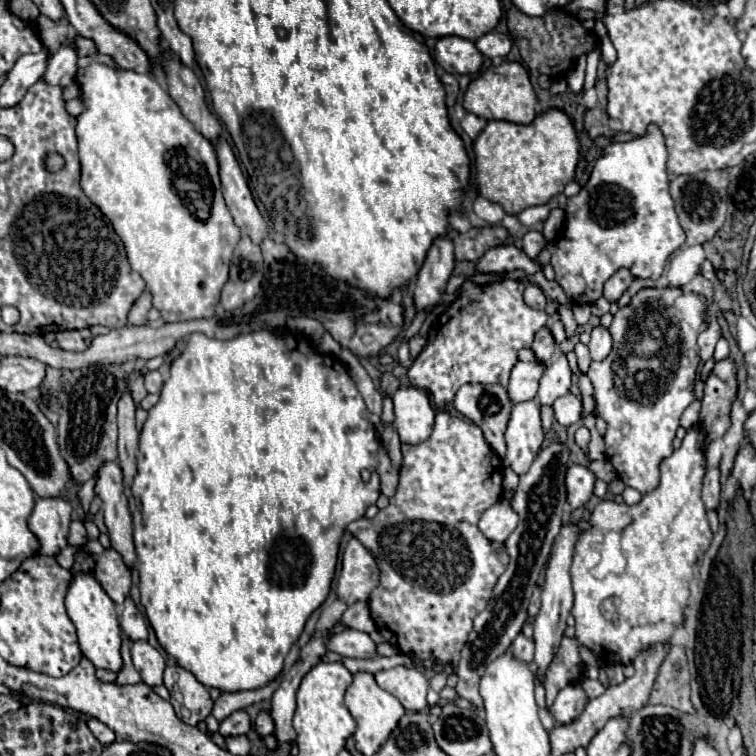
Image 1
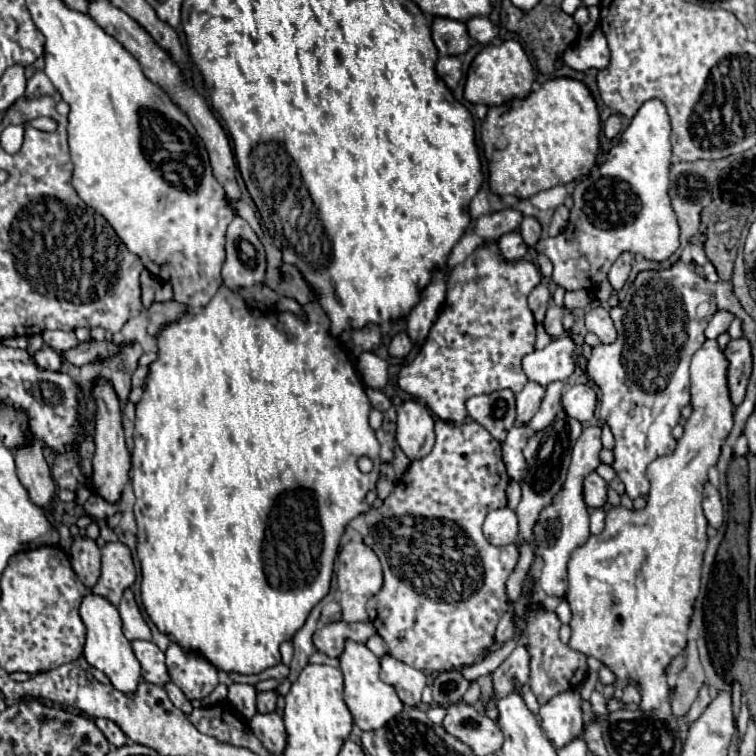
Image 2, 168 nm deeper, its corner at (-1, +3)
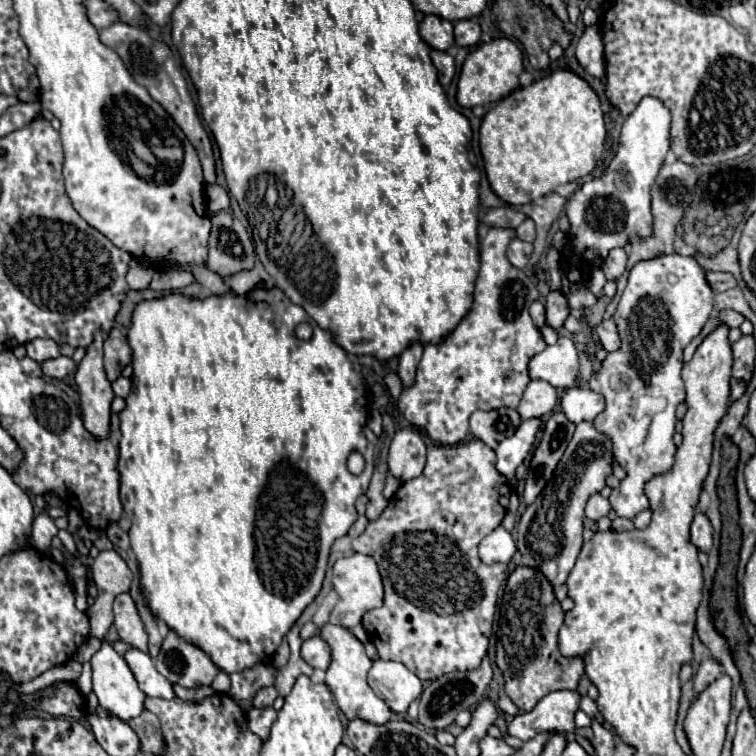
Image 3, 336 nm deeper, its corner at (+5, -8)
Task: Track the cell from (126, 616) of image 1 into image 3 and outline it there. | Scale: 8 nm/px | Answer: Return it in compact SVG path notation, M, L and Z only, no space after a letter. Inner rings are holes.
M120 594L114 600L114 628L120 636L120 640L132 648L138 648L146 652L146 632L142 626L142 620L138 616L138 610L134 606L134 600L130 594Z

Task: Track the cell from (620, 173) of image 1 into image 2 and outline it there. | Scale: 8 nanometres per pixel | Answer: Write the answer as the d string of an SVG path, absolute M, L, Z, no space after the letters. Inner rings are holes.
M650 99L632 117L630 125L622 133L622 139L610 149L606 161L576 183L572 193L574 207L570 211L570 221L566 229L558 237L548 237L536 243L536 251L544 253L554 265L552 279L556 285L562 285L566 291L576 291L576 289L594 291L608 277L608 271L612 263L620 257L620 253L630 251L646 259L664 261L678 249L680 229L668 197L670 155L672 155L670 117L662 101Z

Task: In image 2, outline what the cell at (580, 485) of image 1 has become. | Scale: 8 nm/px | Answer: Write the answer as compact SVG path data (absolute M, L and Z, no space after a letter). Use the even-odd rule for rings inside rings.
M590 473L584 481L584 501L588 507L598 509L606 503L606 491L608 491L608 483L598 475L598 473Z

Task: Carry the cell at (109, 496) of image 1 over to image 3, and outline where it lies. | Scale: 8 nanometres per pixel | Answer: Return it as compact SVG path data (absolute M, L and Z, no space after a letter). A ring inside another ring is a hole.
M96 336L76 370L82 420L86 430L98 440L110 436L110 404L114 400L114 392L102 364L102 342L104 336Z

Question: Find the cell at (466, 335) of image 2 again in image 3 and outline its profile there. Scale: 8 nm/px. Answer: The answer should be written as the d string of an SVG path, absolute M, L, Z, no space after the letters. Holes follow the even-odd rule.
M490 228L480 240L480 272L474 284L474 302L460 324L438 344L426 344L422 360L416 370L412 386L402 388L398 396L398 410L406 420L422 430L440 444L458 444L468 434L468 418L474 410L496 410L502 406L516 408L528 378L528 360L546 348L538 328L532 324L528 308L538 298L538 290L524 270L514 268L506 260L506 246L516 236L514 230Z

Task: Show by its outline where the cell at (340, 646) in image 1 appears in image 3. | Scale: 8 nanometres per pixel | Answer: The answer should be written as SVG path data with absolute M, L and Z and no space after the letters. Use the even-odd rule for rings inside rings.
M312 636L302 644L302 658L312 666L326 670L330 666L330 648L320 636Z

